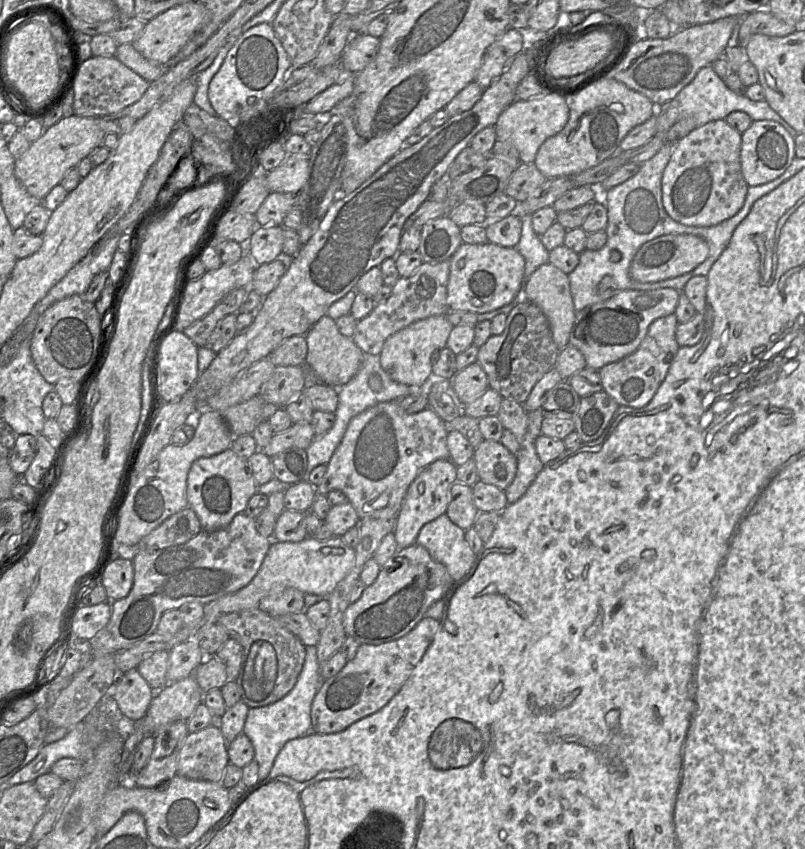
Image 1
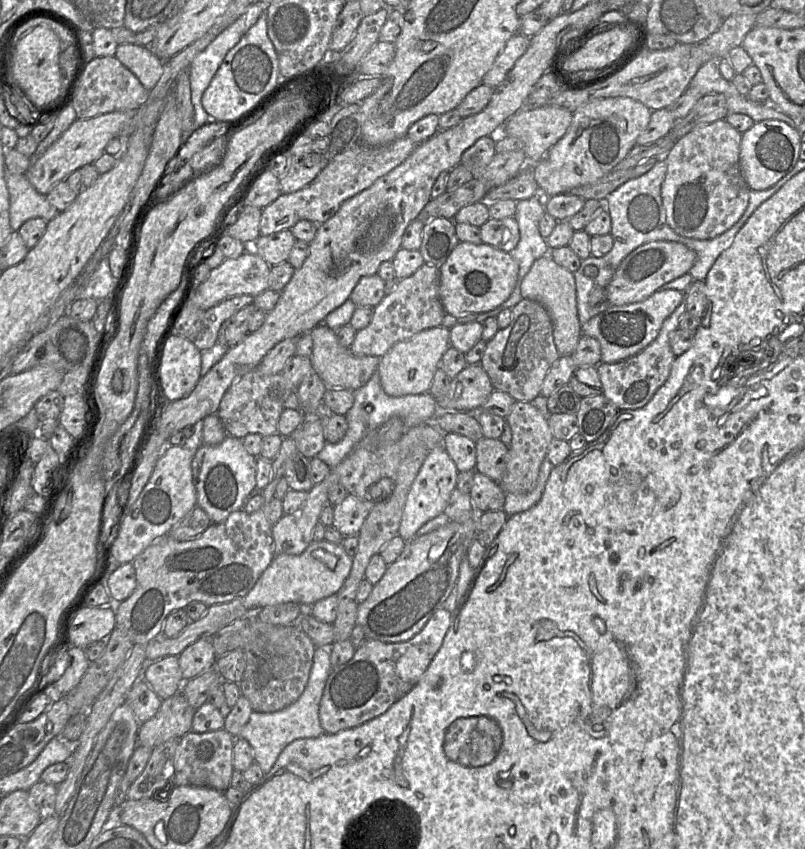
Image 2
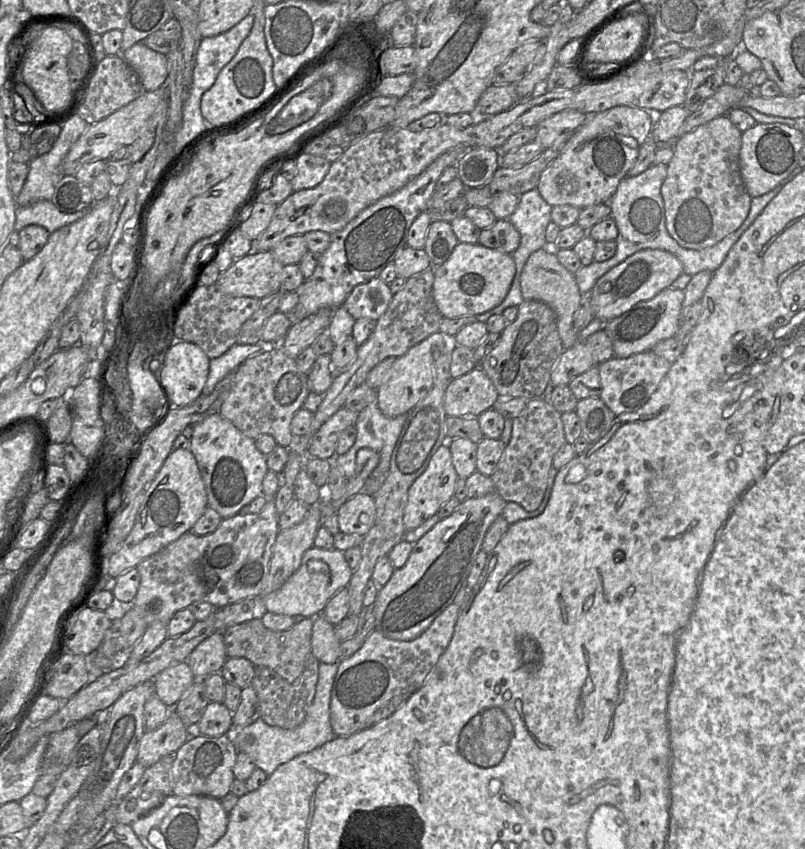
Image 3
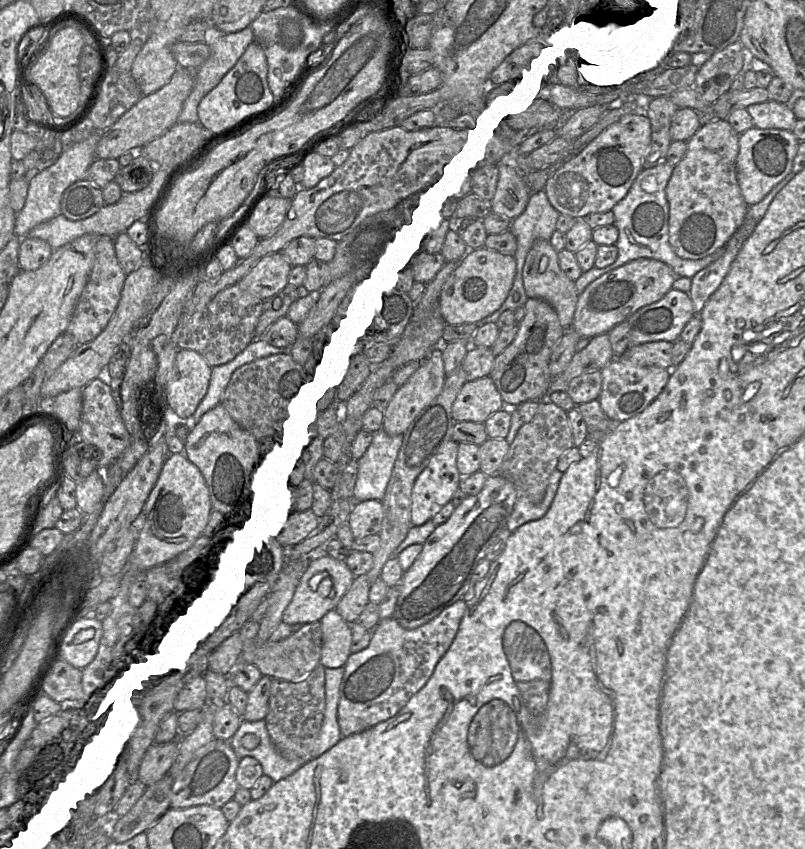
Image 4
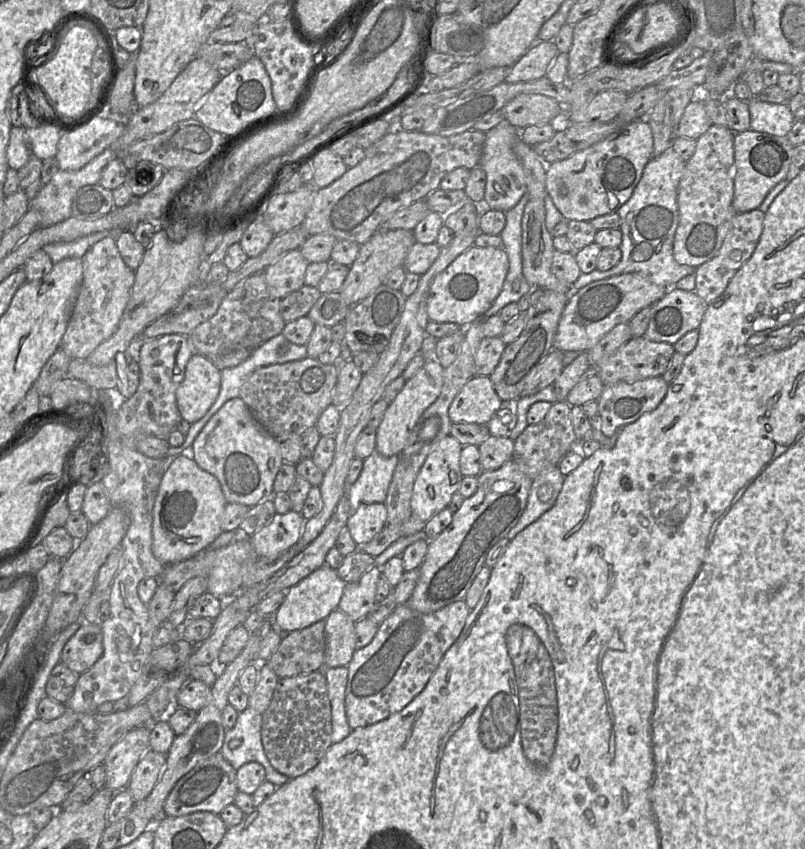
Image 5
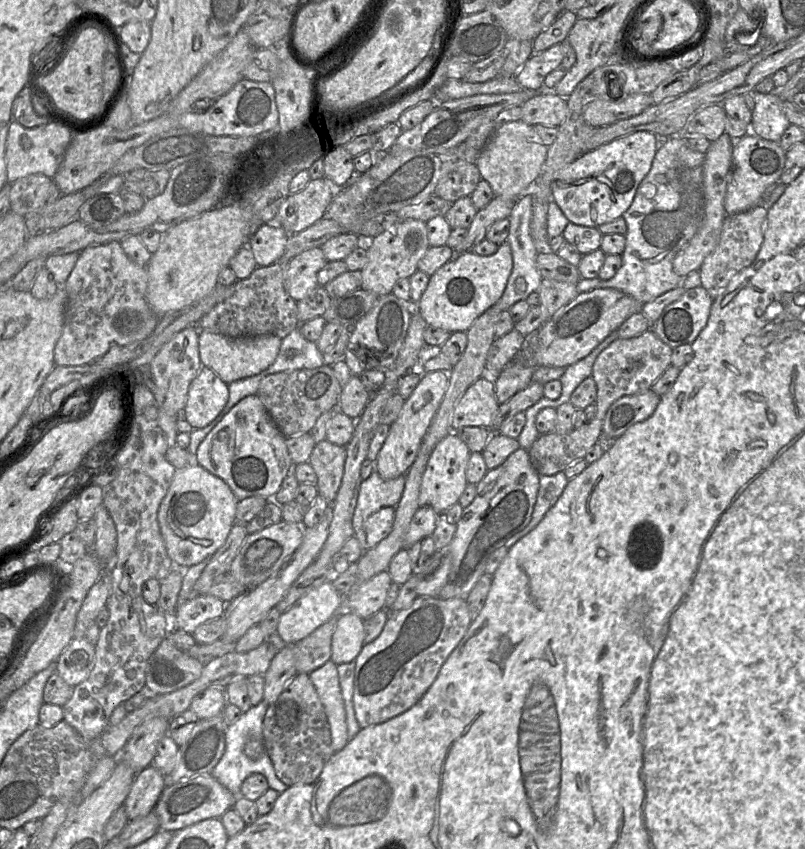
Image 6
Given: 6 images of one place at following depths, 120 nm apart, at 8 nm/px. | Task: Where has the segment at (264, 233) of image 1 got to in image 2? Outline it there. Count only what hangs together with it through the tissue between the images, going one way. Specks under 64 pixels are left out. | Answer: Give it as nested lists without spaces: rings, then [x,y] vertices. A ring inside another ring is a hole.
[[[290,229],[267,236],[260,235],[256,240],[255,253],[270,266],[278,265],[287,261],[295,239]]]

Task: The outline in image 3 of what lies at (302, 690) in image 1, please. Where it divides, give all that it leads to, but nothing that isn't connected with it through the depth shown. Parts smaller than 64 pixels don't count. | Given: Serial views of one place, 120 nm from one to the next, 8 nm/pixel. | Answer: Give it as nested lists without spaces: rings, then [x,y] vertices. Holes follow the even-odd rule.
[[[319,662],[318,681],[316,683],[314,698],[303,722],[299,726],[293,729],[283,729],[270,726],[259,717],[248,726],[234,728],[232,740],[237,751],[248,754],[254,761],[256,767],[262,769],[269,776],[279,765],[288,762],[300,754],[310,752],[332,740],[335,734],[330,724],[330,698],[337,669],[338,663]]]

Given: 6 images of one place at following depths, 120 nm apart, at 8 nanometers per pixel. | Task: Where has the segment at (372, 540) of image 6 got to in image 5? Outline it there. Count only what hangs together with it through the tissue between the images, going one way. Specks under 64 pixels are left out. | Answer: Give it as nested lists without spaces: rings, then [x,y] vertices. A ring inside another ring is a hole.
[[[383,503],[361,504],[347,521],[346,527],[357,545],[369,542],[387,524]]]

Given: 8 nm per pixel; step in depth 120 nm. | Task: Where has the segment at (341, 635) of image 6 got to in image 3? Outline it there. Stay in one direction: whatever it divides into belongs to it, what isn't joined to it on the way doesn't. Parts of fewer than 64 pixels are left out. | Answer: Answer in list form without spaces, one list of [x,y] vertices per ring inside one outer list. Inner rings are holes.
[[[322,614],[313,618],[311,652],[319,662],[338,663],[340,660],[341,642],[334,631],[334,625]]]

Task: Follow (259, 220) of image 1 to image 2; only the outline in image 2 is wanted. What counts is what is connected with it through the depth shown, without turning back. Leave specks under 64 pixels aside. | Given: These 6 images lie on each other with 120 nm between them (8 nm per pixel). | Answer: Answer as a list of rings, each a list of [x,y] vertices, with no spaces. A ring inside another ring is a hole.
[[[407,136],[379,146],[370,146],[362,140],[348,145],[327,163],[309,185],[293,193],[282,193],[262,209],[260,235],[267,236],[291,229],[300,220],[308,220],[317,225],[326,222],[339,210],[345,200],[369,188],[378,178],[399,166],[416,147],[417,144]]]

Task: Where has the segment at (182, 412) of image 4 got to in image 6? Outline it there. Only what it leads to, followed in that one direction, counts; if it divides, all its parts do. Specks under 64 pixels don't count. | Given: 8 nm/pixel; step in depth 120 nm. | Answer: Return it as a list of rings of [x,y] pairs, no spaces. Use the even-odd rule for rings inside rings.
[[[202,366],[189,386],[183,416],[194,429],[204,428],[220,414],[228,399],[228,384]]]

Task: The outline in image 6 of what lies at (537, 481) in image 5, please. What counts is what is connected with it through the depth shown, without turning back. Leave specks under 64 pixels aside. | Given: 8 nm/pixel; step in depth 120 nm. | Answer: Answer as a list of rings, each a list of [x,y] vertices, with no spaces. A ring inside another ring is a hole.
[[[564,471],[554,475],[539,475],[539,489],[531,519],[527,526],[510,537],[504,546],[509,549],[536,527],[548,510],[556,503],[568,481]]]

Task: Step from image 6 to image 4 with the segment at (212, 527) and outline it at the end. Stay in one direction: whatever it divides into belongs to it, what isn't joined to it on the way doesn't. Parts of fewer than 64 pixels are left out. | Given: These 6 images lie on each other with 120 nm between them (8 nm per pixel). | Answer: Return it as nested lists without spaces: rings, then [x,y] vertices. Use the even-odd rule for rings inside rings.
[[[181,453],[170,454],[138,517],[138,539],[126,569],[147,570],[189,549],[203,534],[211,511],[210,493],[199,468]]]

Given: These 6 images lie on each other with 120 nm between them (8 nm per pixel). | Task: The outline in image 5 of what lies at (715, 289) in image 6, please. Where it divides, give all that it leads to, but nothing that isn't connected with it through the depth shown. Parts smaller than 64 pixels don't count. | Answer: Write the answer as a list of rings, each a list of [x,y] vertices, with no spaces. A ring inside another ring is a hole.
[[[759,208],[749,212],[735,214],[731,228],[726,235],[718,254],[695,270],[694,292],[707,304],[720,297],[736,272],[750,259],[755,251],[763,230],[765,213]]]

